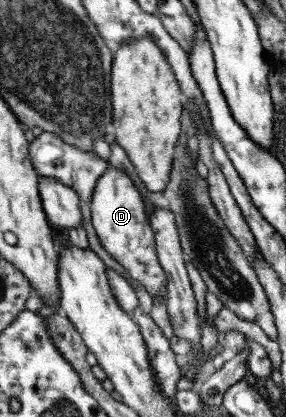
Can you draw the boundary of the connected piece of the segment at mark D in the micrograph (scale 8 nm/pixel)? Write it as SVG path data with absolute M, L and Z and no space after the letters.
M110 165L95 187L91 221L104 250L124 267L130 278L146 290L152 297L153 304L158 304L158 300L164 300L166 304L166 272L157 262L156 234L145 210L147 205L149 203L137 190L133 180L123 170Z

